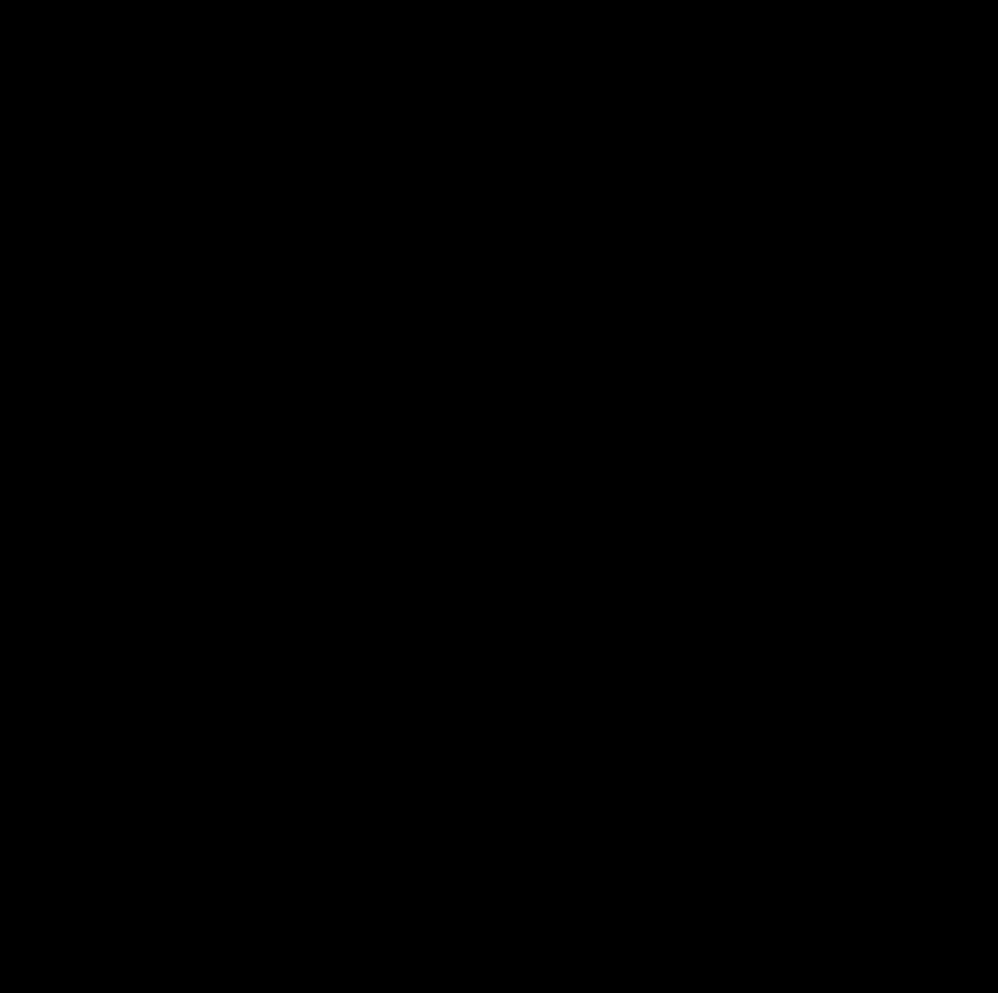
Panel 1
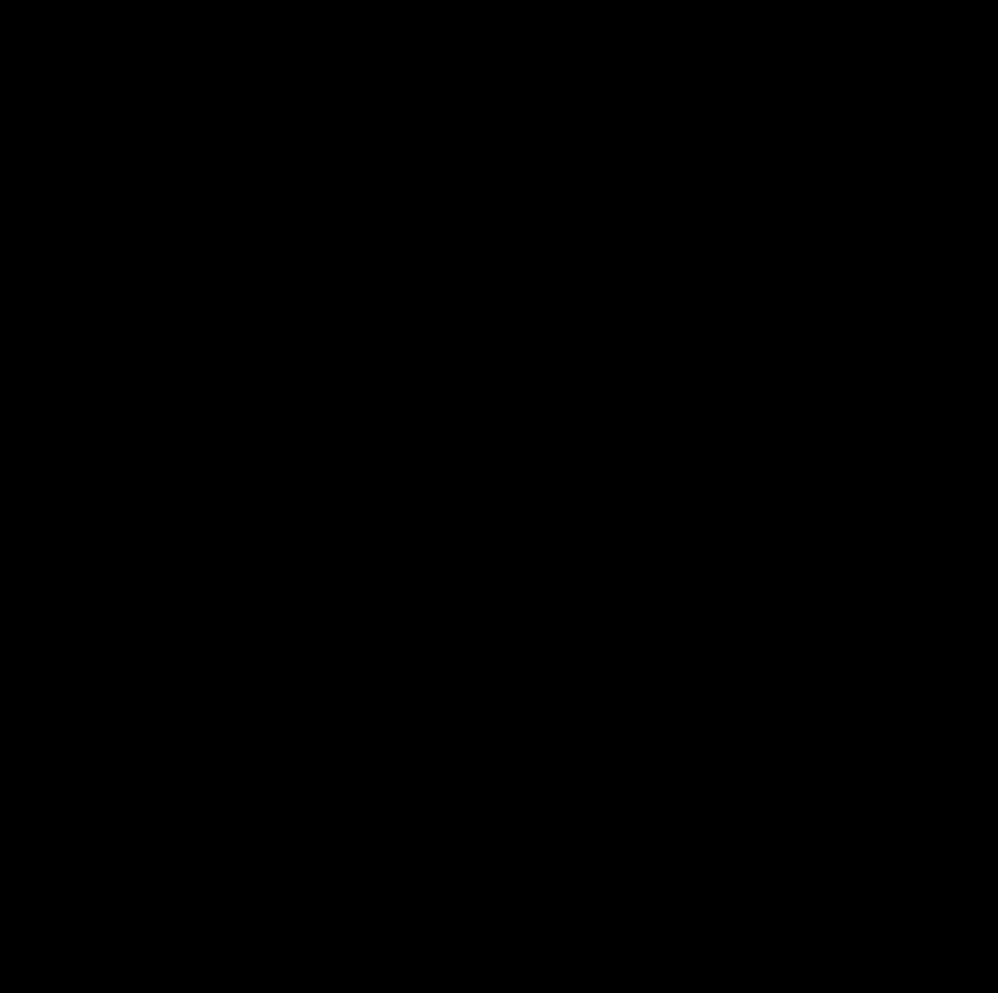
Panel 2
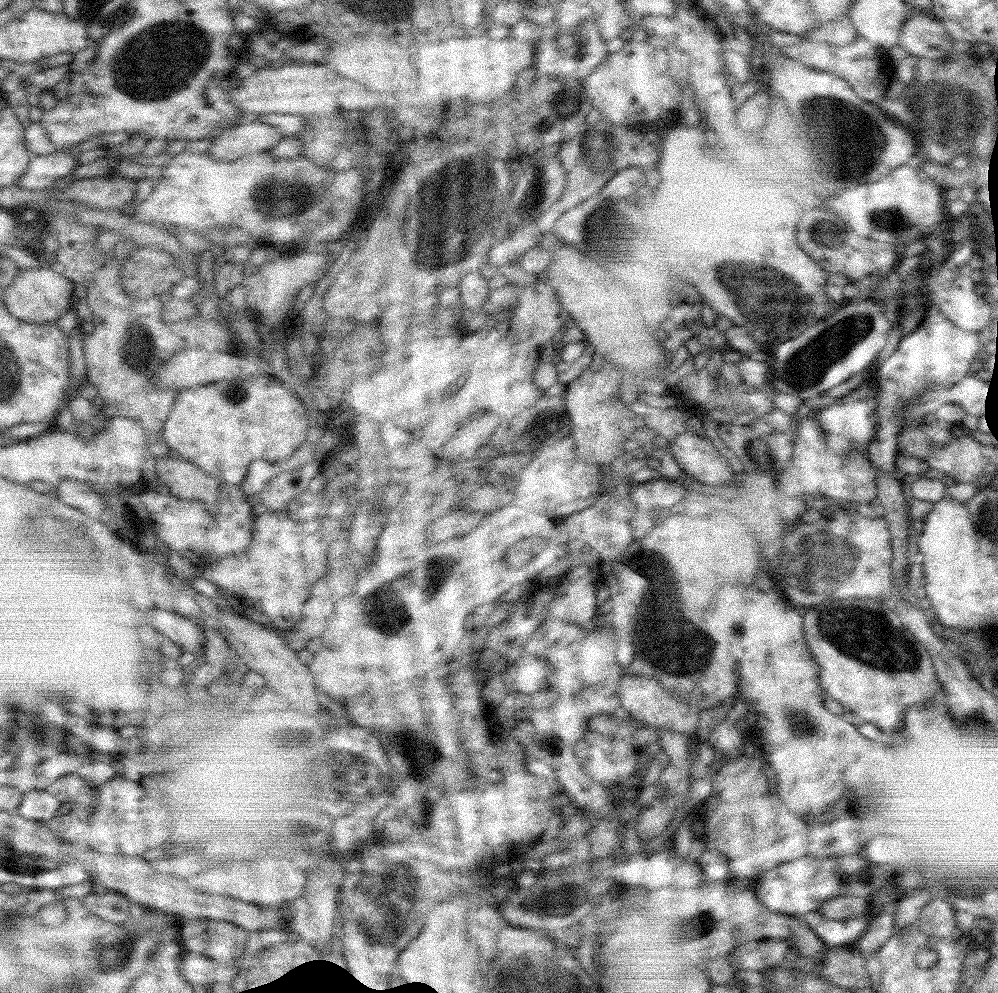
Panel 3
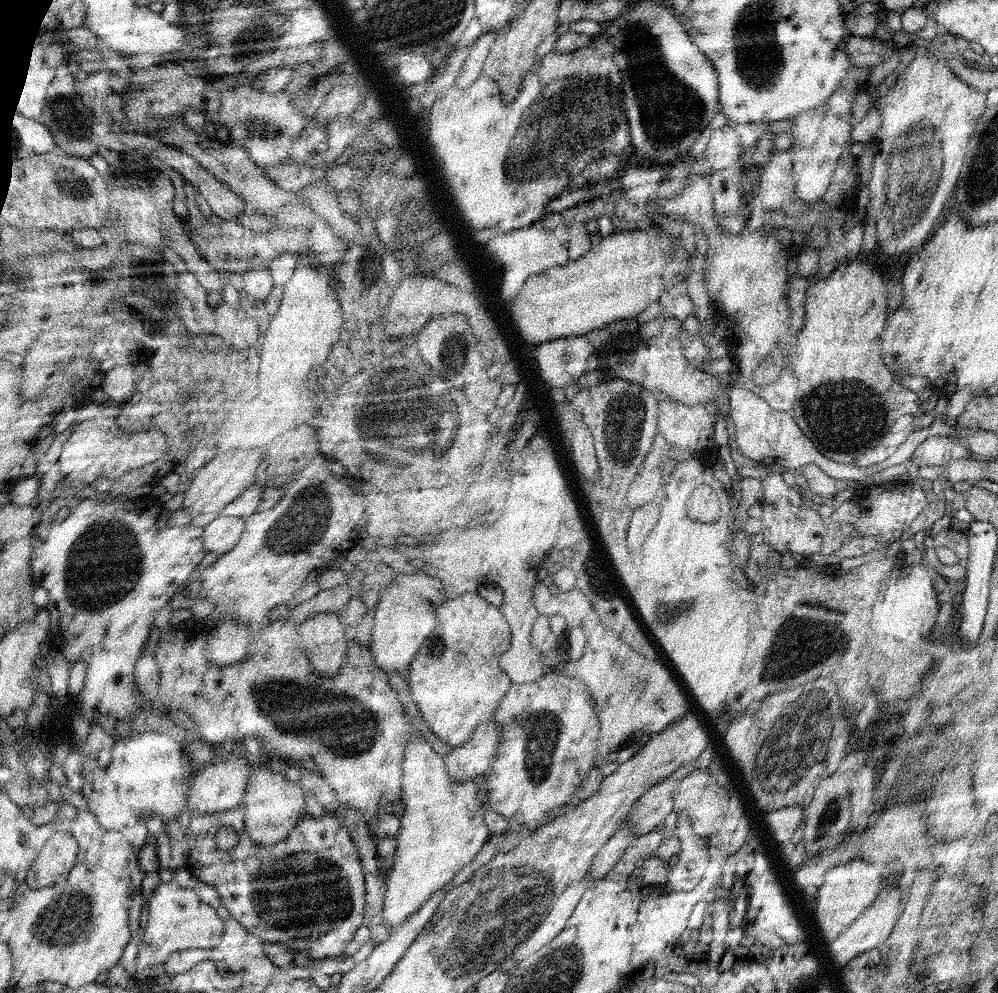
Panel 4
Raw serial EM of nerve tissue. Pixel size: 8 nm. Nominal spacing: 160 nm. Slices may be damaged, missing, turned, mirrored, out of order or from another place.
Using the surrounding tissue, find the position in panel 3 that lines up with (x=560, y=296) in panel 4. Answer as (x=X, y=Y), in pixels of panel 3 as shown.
(x=620, y=324)

